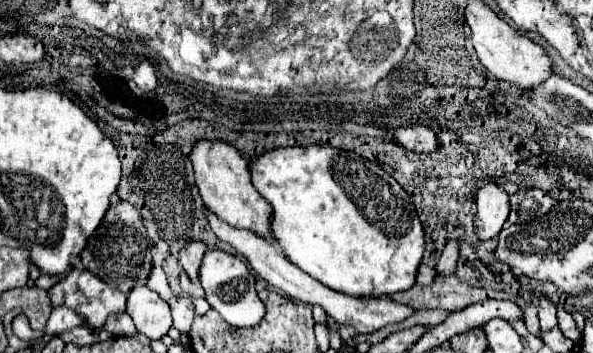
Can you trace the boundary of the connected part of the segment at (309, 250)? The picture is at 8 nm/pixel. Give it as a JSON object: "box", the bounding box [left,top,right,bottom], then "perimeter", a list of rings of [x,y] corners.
{"box":[248,145,424,297],"perimeter":[[[308,145],[308,147],[276,147],[272,151],[266,151],[258,157],[254,157],[248,163],[250,169],[250,177],[254,187],[258,189],[258,193],[272,205],[272,217],[270,217],[270,229],[272,229],[272,237],[274,241],[280,245],[280,249],[284,251],[284,255],[302,271],[306,271],[310,277],[318,279],[320,283],[332,287],[334,291],[340,293],[348,293],[348,295],[356,295],[356,297],[366,297],[366,295],[376,295],[376,297],[390,297],[392,293],[398,291],[406,291],[414,285],[416,281],[416,271],[418,265],[422,261],[424,255],[424,229],[418,221],[416,209],[412,199],[408,197],[408,193],[398,185],[396,179],[392,179],[380,165],[376,165],[374,161],[368,161],[360,155],[356,155],[354,151],[342,151],[330,145]]]}

